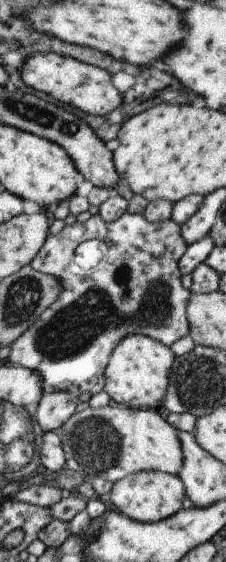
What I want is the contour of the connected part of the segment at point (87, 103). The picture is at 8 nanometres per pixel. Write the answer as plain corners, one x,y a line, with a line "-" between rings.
37,52
29,56
20,72
28,86
44,91
46,94
50,94
54,100
70,104
86,114
108,115
123,101
123,94
116,91
110,83
111,73
107,69
55,52

